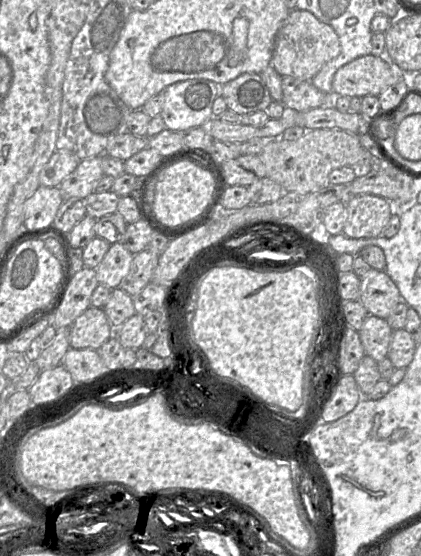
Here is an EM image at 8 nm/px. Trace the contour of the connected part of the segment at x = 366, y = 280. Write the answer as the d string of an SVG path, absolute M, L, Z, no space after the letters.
M371 269L360 277L358 301L365 307L368 315L387 319L402 301L399 289L384 270Z

